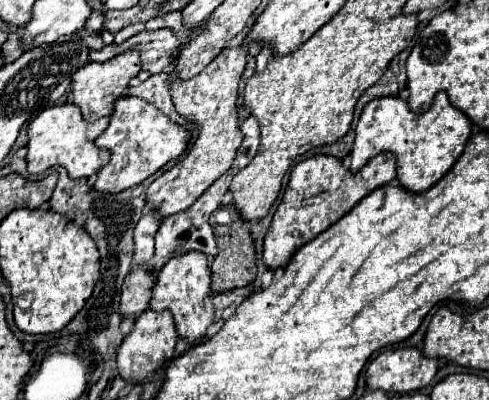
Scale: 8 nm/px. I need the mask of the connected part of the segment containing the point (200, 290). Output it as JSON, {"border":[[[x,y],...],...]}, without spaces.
{"border":[[[187,253],[181,257],[173,257],[159,271],[159,279],[153,287],[153,299],[149,303],[149,309],[153,311],[169,309],[175,319],[175,329],[179,337],[185,339],[189,345],[195,345],[199,339],[203,339],[207,335],[207,329],[213,325],[215,315],[211,295],[211,271],[207,257],[203,257],[203,253]]]}

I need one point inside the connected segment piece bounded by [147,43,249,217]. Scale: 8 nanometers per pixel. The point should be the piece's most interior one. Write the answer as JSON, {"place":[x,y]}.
{"place":[210,99]}

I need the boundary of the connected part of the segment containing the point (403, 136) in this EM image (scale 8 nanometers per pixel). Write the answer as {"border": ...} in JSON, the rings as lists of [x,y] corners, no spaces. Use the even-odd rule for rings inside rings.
{"border":[[[441,91],[431,109],[425,111],[423,115],[417,115],[409,109],[407,101],[399,99],[399,97],[381,97],[375,99],[371,103],[365,105],[361,119],[357,123],[355,129],[355,143],[353,143],[353,151],[351,151],[351,173],[357,173],[369,159],[373,159],[379,153],[393,153],[397,159],[397,181],[403,189],[407,189],[409,193],[423,193],[427,191],[431,185],[435,185],[459,159],[459,155],[463,153],[463,147],[467,143],[467,139],[471,137],[471,121],[467,119],[467,115],[463,115],[459,109],[455,109],[447,95]]]}

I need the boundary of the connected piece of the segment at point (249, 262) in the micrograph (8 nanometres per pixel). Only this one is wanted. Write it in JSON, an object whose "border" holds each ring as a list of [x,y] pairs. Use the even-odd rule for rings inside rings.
{"border":[[[225,205],[225,207],[219,207],[217,211],[213,211],[211,227],[213,227],[215,241],[219,241],[219,253],[211,263],[213,291],[215,293],[227,293],[227,291],[231,291],[235,287],[249,285],[255,279],[255,271],[257,271],[255,243],[253,243],[253,237],[251,237],[249,223],[243,221],[241,213],[233,205]],[[229,217],[231,217],[231,221],[223,221],[223,219],[229,219]]]}

